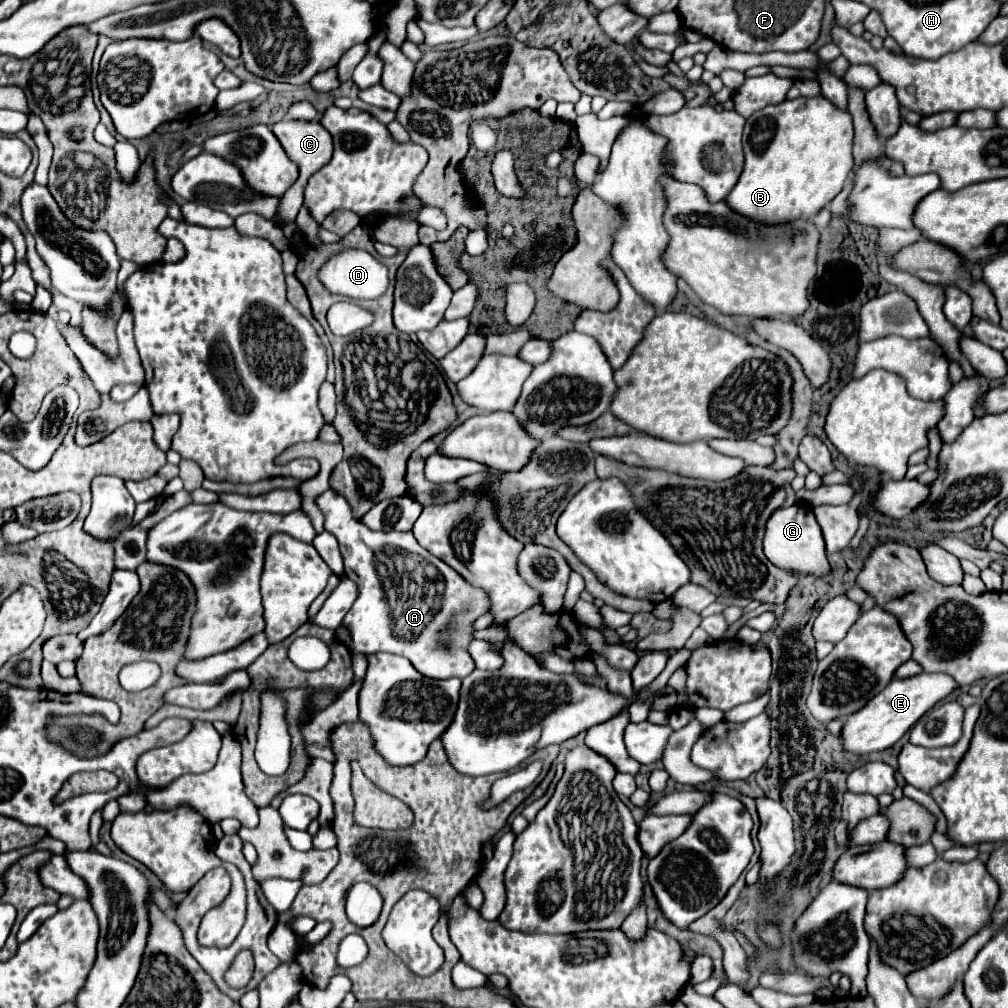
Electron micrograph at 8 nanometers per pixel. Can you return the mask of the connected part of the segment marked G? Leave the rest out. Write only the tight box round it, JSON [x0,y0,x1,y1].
[763,504,829,576]

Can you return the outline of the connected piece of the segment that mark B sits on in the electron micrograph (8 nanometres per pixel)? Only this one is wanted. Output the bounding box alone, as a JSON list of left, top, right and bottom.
[727,96,853,222]

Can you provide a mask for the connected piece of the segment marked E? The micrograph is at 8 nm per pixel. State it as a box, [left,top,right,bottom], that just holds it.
[841,672,959,754]

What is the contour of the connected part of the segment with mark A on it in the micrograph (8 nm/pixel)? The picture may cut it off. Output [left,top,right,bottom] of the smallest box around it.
[317,490,489,678]

